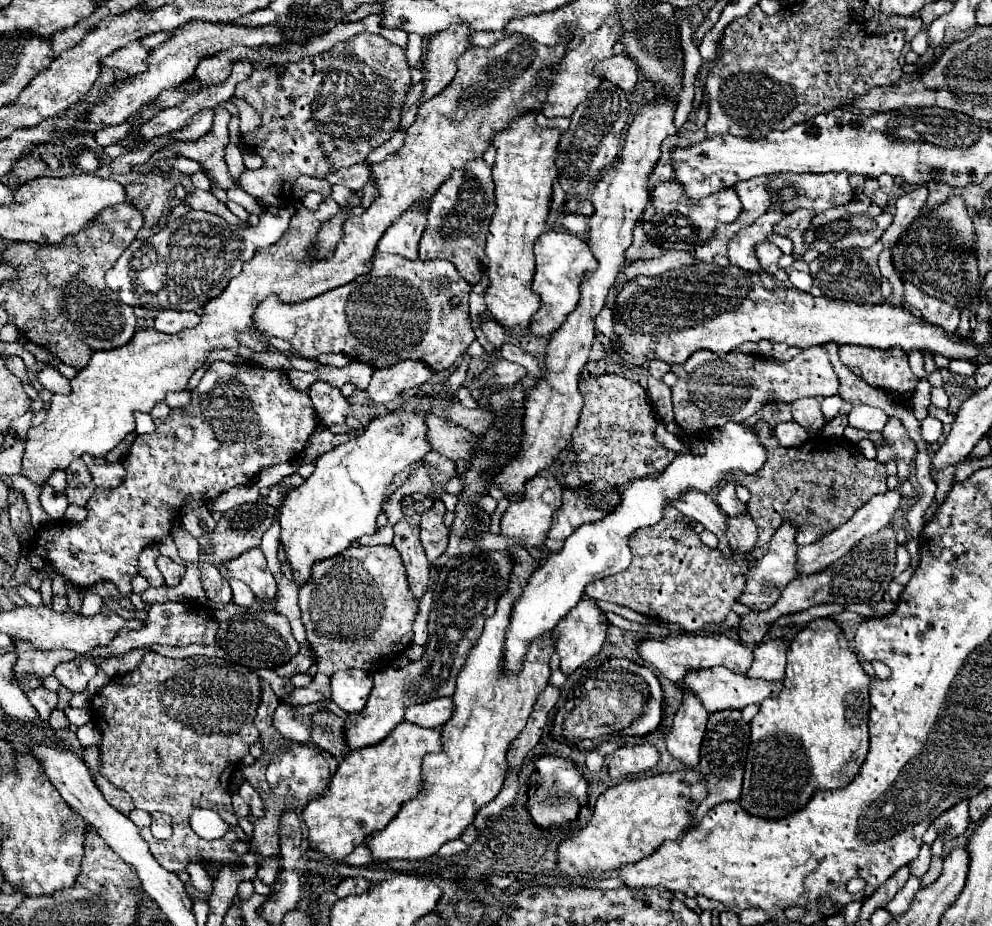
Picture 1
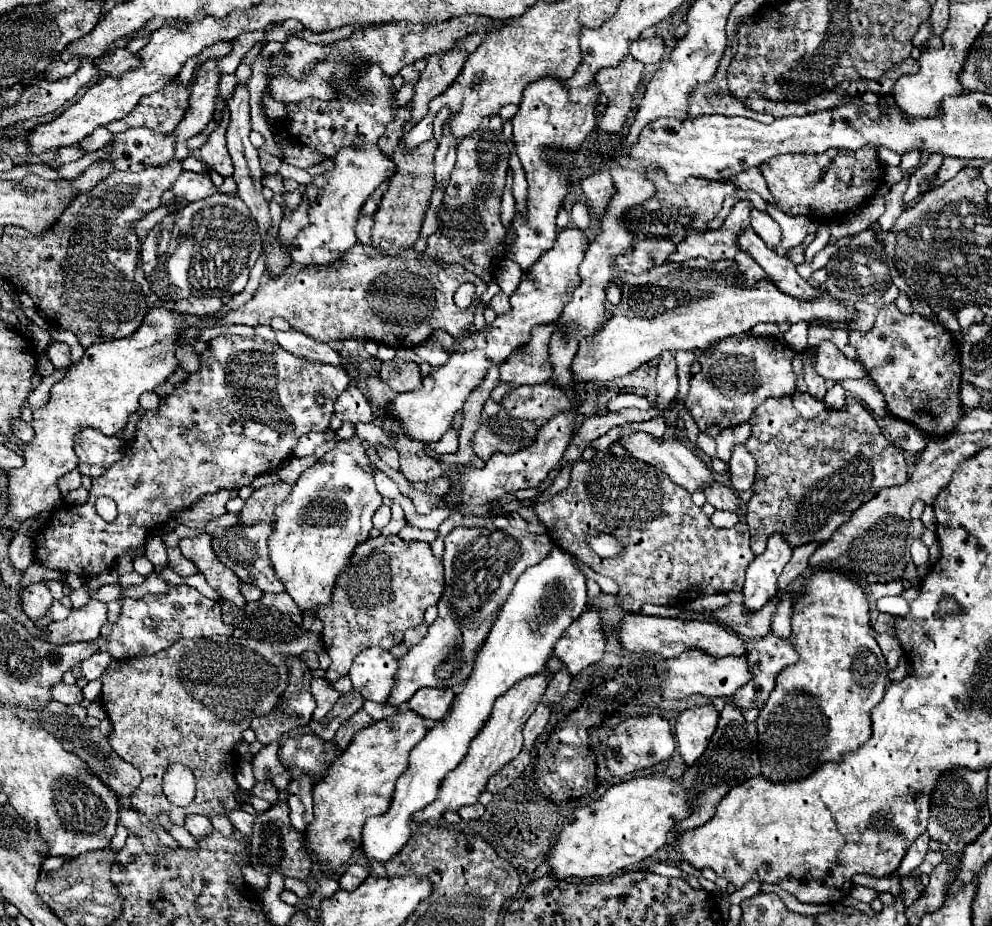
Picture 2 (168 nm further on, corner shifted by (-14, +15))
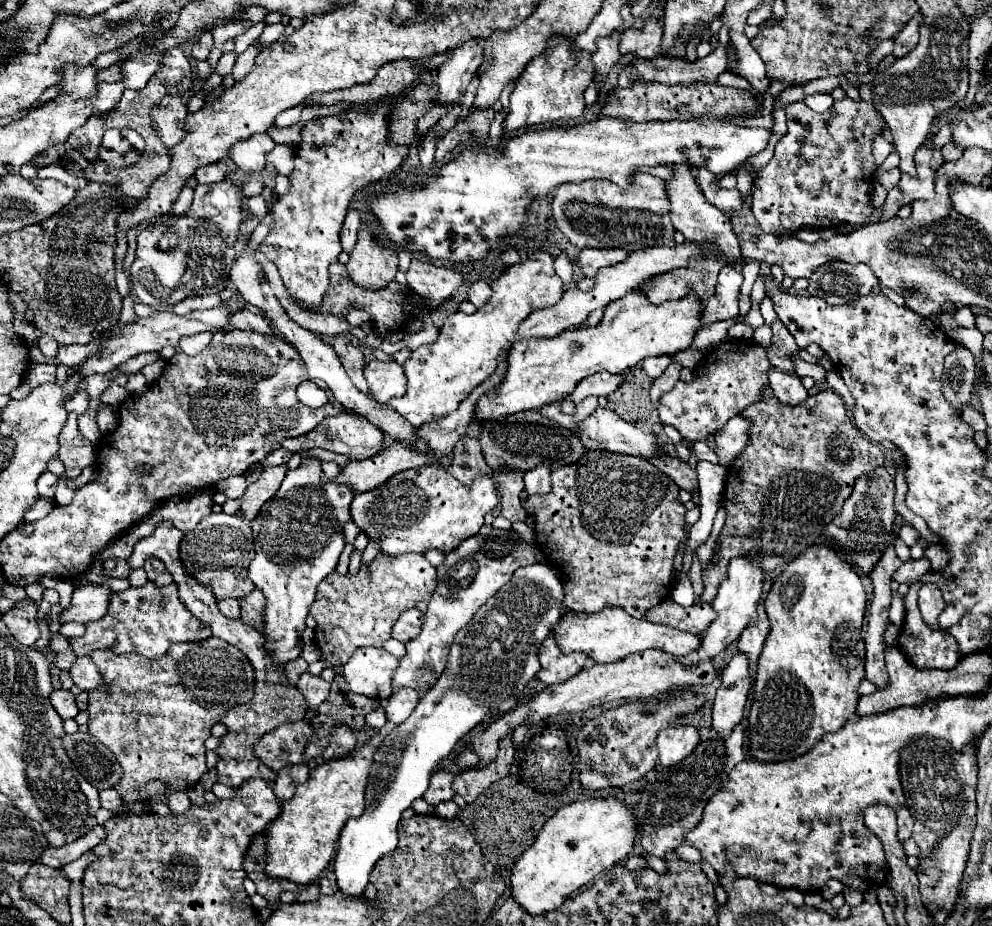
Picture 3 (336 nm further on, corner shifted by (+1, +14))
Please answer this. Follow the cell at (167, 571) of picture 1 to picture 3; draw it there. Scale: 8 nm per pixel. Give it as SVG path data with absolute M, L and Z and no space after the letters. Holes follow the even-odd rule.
M148 558L144 564L144 570L148 574L148 580L154 582L156 586L164 586L172 582L172 574L166 570L164 562L160 562L160 558Z

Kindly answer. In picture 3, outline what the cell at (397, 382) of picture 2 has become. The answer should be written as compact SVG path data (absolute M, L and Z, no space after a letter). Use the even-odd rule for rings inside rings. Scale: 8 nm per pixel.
M370 360L364 376L370 384L370 394L382 404L386 404L390 398L406 394L406 376L402 372L402 366L398 366L394 360Z

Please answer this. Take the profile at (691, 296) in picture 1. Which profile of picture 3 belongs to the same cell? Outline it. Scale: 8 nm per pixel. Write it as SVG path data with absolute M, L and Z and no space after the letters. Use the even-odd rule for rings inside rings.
M636 288L636 290L628 292L624 298L608 304L604 308L602 322L594 328L582 326L582 328L574 328L574 330L564 330L560 336L546 338L546 340L520 340L510 350L508 374L502 380L502 384L494 392L488 392L478 400L476 418L478 420L488 420L488 418L498 420L512 412L534 410L534 408L540 408L550 402L560 402L560 400L564 400L566 394L570 394L576 388L576 384L580 380L584 380L592 374L598 374L602 370L606 370L610 374L622 374L622 372L634 368L638 362L642 362L648 356L664 356L664 354L674 356L676 352L690 348L696 332L702 328L704 308L706 308L706 302L700 296L696 296L694 292L690 292L688 296L684 296L680 300L670 300L670 302L662 302L656 306L648 300L644 290Z

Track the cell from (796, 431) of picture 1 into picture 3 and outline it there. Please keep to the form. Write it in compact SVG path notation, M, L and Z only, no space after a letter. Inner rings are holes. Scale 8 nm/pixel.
M772 368L768 378L770 378L770 388L772 388L774 396L782 404L786 404L786 406L800 406L800 404L804 404L808 400L808 390L802 386L798 376L784 374L784 372Z

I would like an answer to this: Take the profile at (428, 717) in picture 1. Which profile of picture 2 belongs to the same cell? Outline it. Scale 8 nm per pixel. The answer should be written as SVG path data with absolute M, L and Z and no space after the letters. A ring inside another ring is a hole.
M419 689L419 693L415 693L415 697L411 697L407 707L413 713L423 715L423 719L439 721L445 717L453 697L455 697L455 693L451 689Z

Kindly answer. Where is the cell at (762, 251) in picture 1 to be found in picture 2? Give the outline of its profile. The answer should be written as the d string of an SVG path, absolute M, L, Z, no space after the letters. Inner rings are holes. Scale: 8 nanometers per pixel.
M755 207L751 209L751 227L753 231L767 243L767 245L779 245L781 241L781 227L767 215L757 211Z

